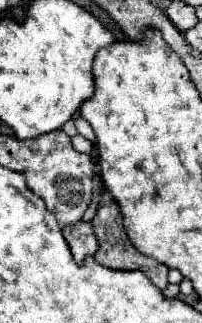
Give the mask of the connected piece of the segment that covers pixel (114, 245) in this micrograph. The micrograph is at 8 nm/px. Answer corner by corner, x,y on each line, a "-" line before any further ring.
102,189
102,199
98,203
98,209
96,209
96,215
92,219
92,229
96,233
96,239
98,239
98,251
96,251
96,261
108,269
140,269
148,275
148,279
158,287
158,289
164,289
168,285
168,279
166,279
166,273
168,273
168,267
166,265
160,265
156,259
152,257
146,257
146,255
140,255
140,251
130,243
128,239
128,233
126,229
122,227
122,213
120,213
120,207
116,203
116,199
106,191

